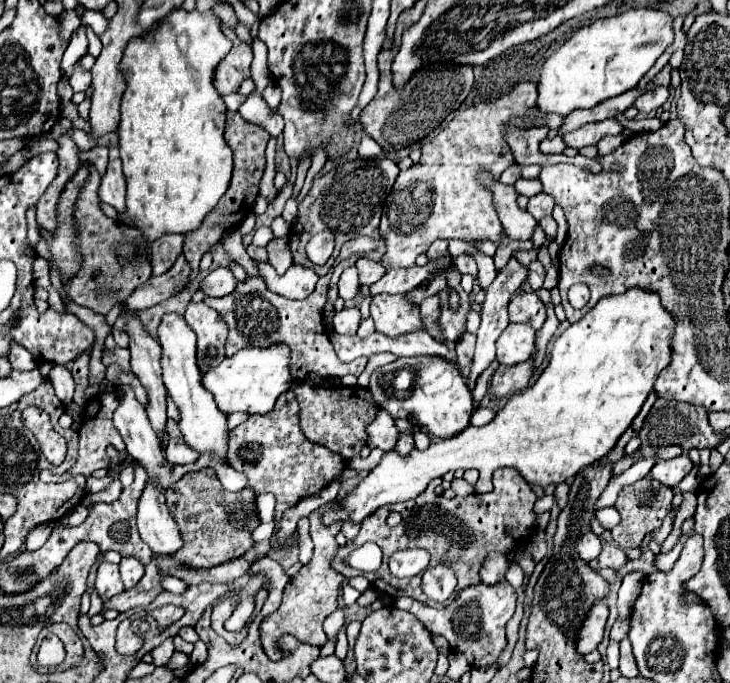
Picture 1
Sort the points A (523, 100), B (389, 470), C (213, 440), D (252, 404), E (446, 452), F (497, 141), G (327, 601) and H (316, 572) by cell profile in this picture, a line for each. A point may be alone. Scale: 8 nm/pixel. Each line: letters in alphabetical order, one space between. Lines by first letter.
A F
B E
C
D
G H

